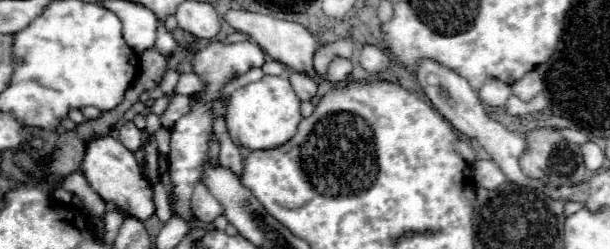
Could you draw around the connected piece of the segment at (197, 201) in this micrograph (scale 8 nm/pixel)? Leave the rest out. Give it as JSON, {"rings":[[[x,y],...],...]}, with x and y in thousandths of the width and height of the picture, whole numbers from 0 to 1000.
{"rings":[[[328,727],[315,775],[315,839],[331,896],[348,896],[357,863],[367,855],[364,823],[351,799],[351,783],[341,767],[341,751]]]}

